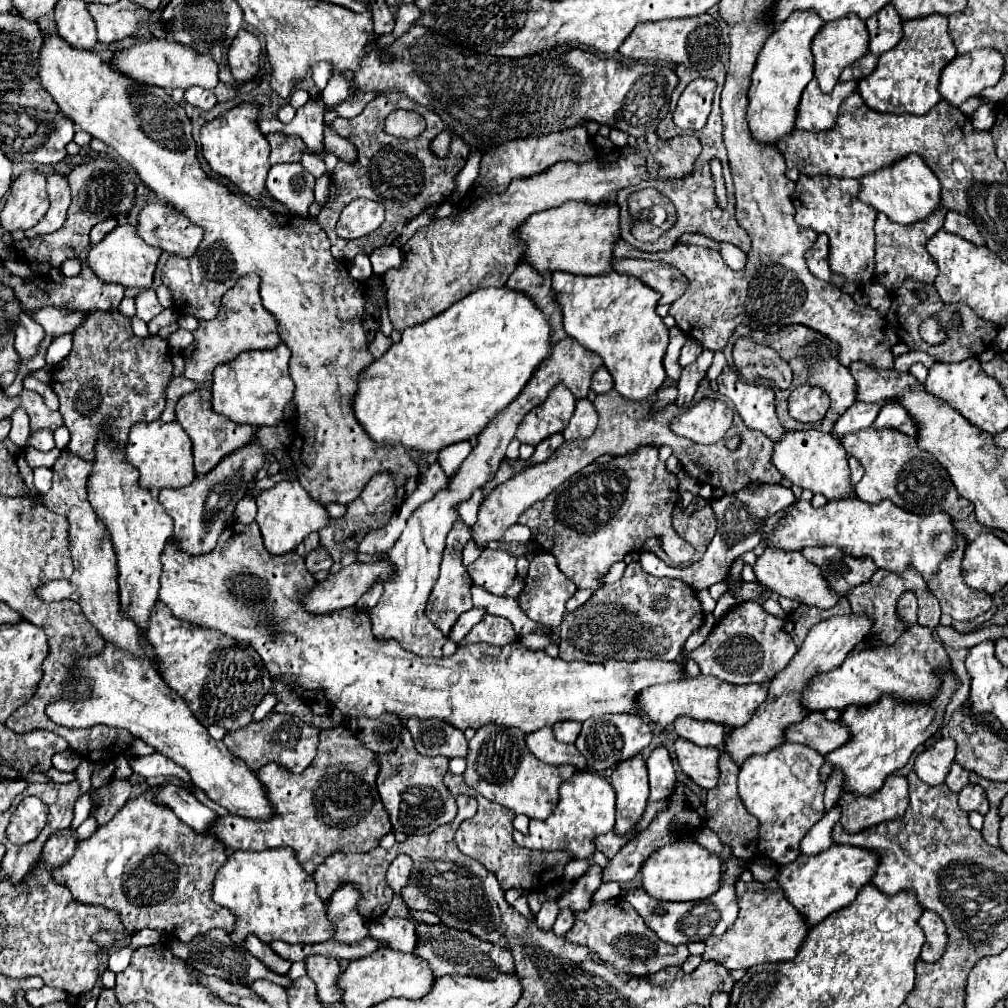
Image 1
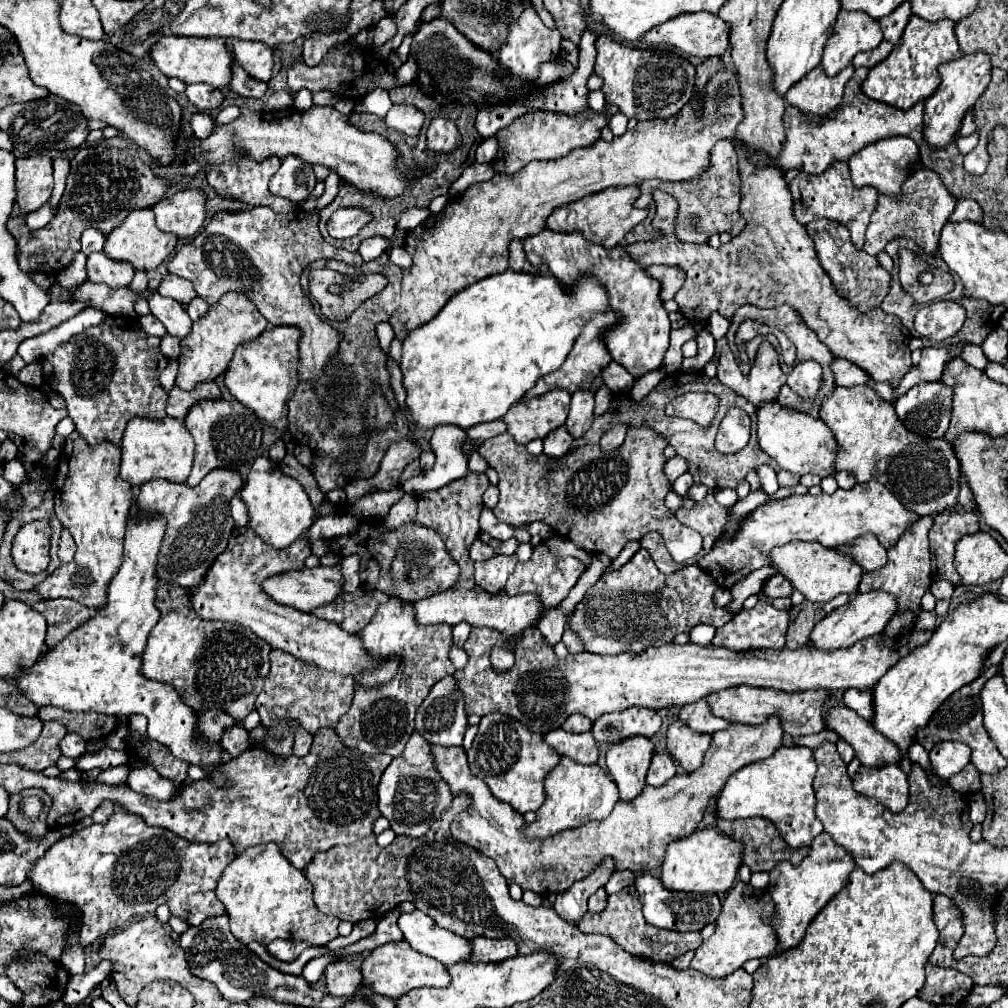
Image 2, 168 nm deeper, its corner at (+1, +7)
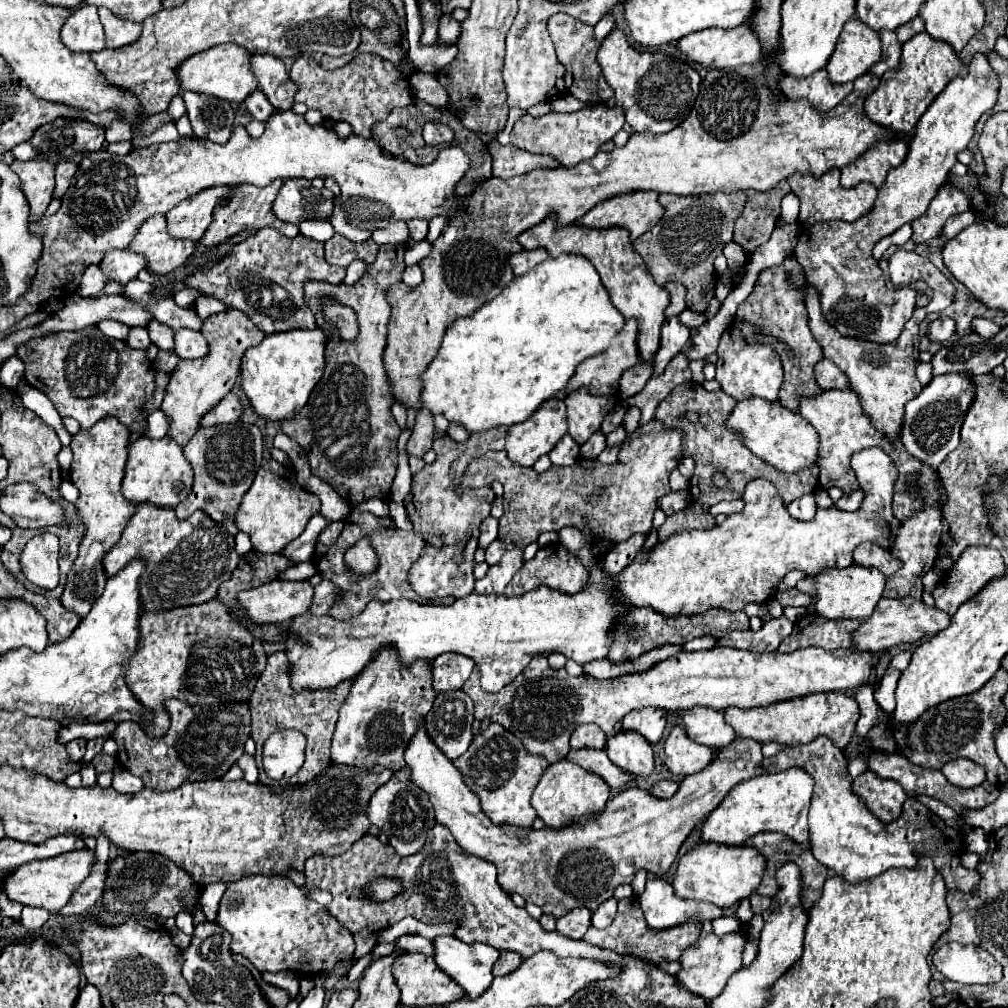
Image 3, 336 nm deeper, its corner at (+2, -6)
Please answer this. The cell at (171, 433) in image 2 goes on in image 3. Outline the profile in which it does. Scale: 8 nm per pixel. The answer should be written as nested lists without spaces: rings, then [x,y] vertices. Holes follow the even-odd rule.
[[[138,437],[128,447],[128,463],[122,481],[122,495],[134,503],[150,503],[150,505],[174,509],[180,501],[188,497],[192,489],[192,477],[194,473],[182,453],[182,447],[176,445],[172,439]]]

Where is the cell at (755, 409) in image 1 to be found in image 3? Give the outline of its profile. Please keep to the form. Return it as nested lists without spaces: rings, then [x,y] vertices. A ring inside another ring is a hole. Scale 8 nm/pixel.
[[[728,327],[722,333],[718,345],[718,361],[716,361],[716,379],[722,385],[722,391],[736,401],[748,397],[762,397],[768,401],[778,401],[778,391],[782,385],[782,361],[772,345],[748,345],[736,327]]]

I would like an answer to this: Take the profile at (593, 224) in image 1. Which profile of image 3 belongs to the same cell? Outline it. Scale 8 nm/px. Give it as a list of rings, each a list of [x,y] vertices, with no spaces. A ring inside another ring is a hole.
[[[634,191],[616,195],[592,207],[584,217],[578,219],[586,227],[614,227],[620,225],[630,231],[630,241],[650,231],[664,215],[664,207],[658,205],[656,191]]]

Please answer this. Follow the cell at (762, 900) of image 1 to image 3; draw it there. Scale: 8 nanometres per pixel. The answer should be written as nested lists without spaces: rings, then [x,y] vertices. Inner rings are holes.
[[[706,923],[702,927],[702,933],[700,933],[698,941],[684,951],[684,957],[680,957],[682,969],[678,971],[676,979],[690,993],[694,993],[694,995],[698,995],[702,999],[714,999],[724,989],[728,977],[734,971],[740,969],[742,949],[744,949],[746,937],[742,933],[730,933],[730,935],[724,935],[724,937],[716,937],[712,933],[712,929],[706,929],[706,927],[710,927],[710,923]]]

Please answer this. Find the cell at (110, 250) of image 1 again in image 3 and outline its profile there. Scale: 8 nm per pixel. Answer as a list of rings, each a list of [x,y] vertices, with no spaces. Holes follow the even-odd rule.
[[[156,215],[144,221],[128,249],[142,253],[152,273],[166,275],[186,263],[196,249],[196,241],[172,237],[166,229],[166,215]]]

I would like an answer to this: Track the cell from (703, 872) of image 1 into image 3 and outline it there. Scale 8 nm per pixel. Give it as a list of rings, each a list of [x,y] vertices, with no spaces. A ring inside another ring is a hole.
[[[700,843],[680,857],[674,879],[672,879],[672,887],[678,897],[694,899],[694,901],[708,901],[726,909],[750,897],[758,889],[764,877],[764,869],[766,869],[766,859],[754,847]]]

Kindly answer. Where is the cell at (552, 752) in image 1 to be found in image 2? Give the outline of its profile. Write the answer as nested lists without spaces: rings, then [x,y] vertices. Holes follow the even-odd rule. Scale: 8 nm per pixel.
[[[551,730],[547,734],[543,734],[543,740],[557,750],[561,756],[573,758],[575,762],[581,764],[595,764],[597,762],[597,744],[591,736],[591,732],[587,734],[569,734],[565,730]]]

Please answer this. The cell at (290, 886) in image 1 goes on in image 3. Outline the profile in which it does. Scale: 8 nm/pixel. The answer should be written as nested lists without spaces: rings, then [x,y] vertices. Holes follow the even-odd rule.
[[[276,875],[244,877],[230,883],[220,901],[216,923],[232,935],[232,953],[246,957],[260,973],[294,971],[298,977],[314,977],[354,955],[352,933],[328,915],[324,905],[310,901],[290,879]]]

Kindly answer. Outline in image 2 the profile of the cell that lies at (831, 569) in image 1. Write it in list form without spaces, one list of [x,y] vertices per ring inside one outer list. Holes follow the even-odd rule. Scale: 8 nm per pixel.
[[[861,536],[857,542],[852,541],[845,546],[837,546],[835,552],[843,556],[851,556],[865,572],[873,572],[887,562],[887,550],[873,540],[873,536]]]

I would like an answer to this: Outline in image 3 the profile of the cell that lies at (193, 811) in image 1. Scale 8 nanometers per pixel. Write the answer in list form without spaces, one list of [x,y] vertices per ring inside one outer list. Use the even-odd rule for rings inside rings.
[[[120,769],[118,773],[114,773],[112,789],[116,789],[118,793],[138,793],[144,787],[142,787],[142,781],[136,775],[132,775],[128,769]]]

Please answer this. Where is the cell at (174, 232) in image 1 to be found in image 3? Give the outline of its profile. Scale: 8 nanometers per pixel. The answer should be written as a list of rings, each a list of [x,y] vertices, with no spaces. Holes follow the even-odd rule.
[[[210,187],[176,205],[166,215],[170,235],[176,239],[200,241],[200,237],[212,223],[214,209],[220,205],[220,201],[226,201],[228,195],[230,195],[230,187]]]

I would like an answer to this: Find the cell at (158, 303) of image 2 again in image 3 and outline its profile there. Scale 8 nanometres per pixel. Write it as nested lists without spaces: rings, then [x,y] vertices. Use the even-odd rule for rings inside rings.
[[[180,329],[176,331],[176,355],[182,359],[200,359],[208,355],[208,341],[202,333]]]

